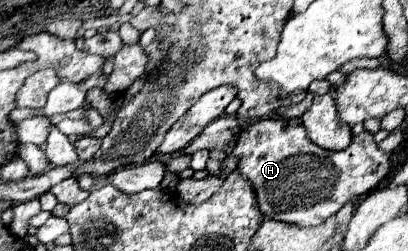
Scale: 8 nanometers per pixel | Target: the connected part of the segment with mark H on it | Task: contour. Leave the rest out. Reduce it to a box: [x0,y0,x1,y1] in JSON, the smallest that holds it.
[234,118,390,226]

